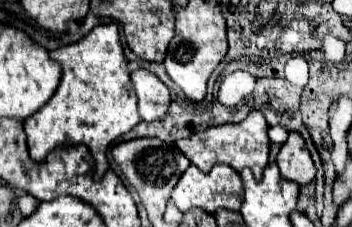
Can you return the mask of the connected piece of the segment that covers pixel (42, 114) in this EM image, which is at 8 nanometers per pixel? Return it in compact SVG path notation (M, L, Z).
M100 24L78 42L50 52L50 56L60 62L62 78L58 90L46 106L24 120L30 156L32 160L42 162L56 146L86 144L96 160L98 174L104 174L108 168L108 146L142 120L138 114L138 100L130 82L128 60L124 58L118 24Z

